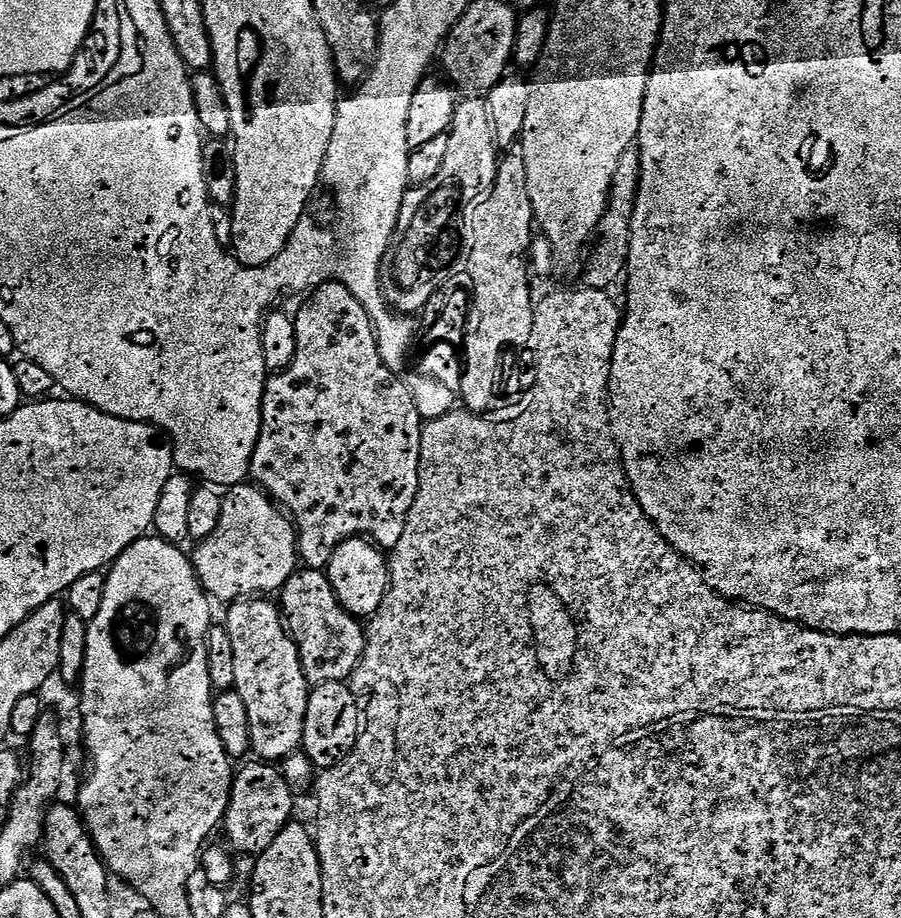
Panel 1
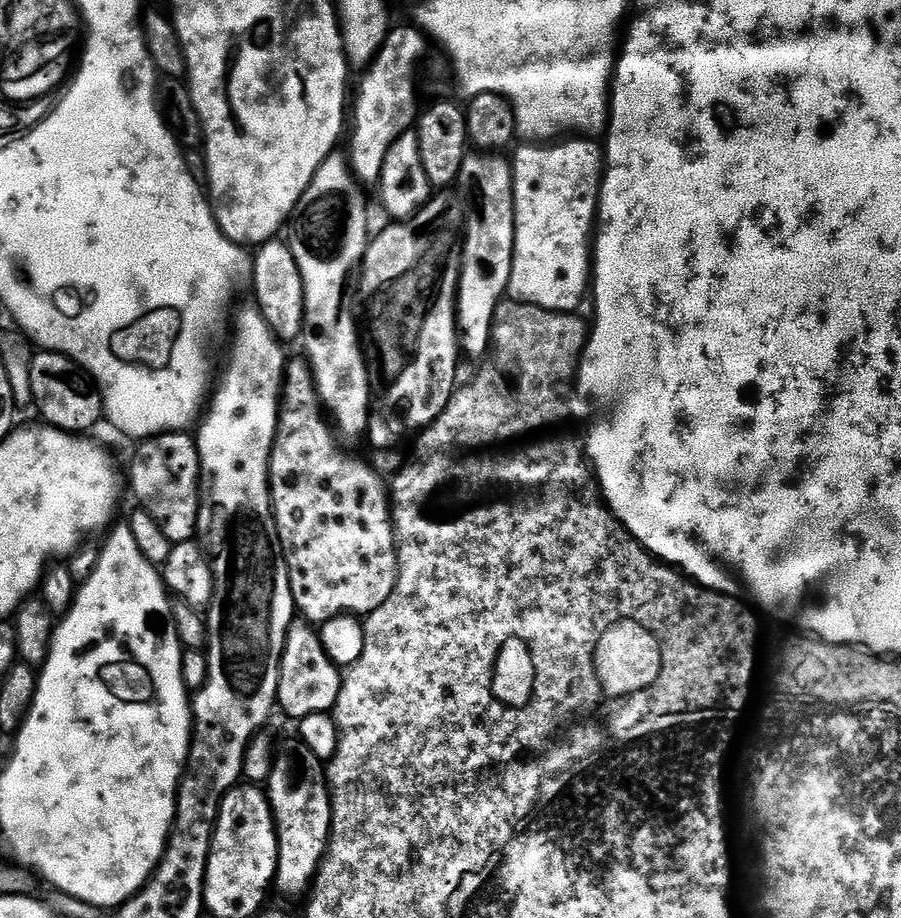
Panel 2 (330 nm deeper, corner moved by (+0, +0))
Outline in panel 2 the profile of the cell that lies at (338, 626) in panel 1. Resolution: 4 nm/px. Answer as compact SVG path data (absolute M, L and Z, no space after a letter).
M304 622L293 623L288 629L284 657L280 662L280 681L276 695L279 711L284 711L292 722L299 722L310 714L331 713L338 702L341 679L341 669L326 654L317 629Z

